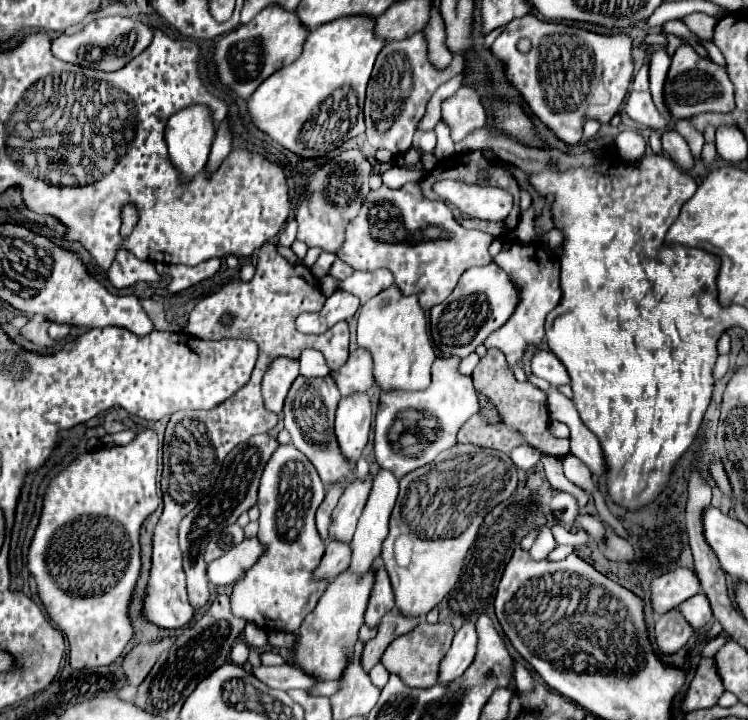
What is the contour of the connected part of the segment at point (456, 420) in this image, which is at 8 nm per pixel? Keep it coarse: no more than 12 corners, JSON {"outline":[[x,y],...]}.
{"outline":[[460,358],[382,392],[374,454],[396,478],[456,446],[480,408]]}

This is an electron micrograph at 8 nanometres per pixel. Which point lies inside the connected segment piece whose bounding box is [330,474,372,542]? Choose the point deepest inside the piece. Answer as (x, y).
(344, 519)

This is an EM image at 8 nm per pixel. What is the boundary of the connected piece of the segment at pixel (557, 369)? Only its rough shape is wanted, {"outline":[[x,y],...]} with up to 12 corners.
{"outline":[[552,352],[532,356],[534,376],[552,386],[570,382],[564,364]]}

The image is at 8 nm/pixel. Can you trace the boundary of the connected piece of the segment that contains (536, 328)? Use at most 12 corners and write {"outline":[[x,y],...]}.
{"outline":[[506,242],[494,262],[522,292],[514,316],[484,344],[510,366],[544,340],[560,302],[560,256]]}

